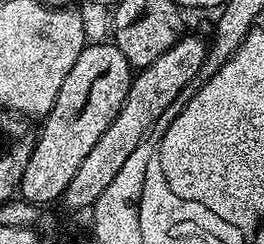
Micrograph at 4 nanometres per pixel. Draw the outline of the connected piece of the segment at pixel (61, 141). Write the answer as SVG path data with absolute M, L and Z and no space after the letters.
M115 42L89 43L82 54L78 54L78 62L67 65L62 90L58 90L54 106L43 117L44 129L39 129L30 162L26 162L26 170L22 170L19 199L48 206L63 197L66 186L70 186L70 178L78 174L78 166L82 166L86 154L90 154L98 138L106 134L106 126L118 118L118 110L122 110L122 102L126 102L133 75L132 65Z

